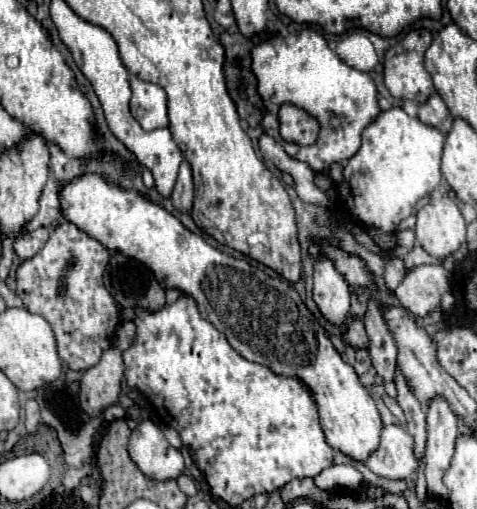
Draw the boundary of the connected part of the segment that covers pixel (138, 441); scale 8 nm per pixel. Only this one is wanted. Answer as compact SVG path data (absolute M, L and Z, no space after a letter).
M144 420L132 430L128 454L138 470L150 480L176 480L184 472L182 454L168 444L162 428L152 420Z

